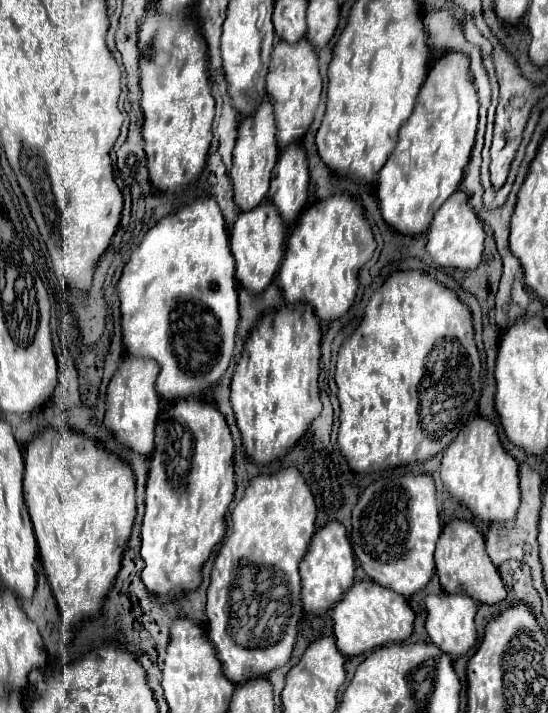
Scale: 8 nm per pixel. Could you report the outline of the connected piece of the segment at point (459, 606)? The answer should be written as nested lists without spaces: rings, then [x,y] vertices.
[[[464,591],[458,593],[440,593],[440,595],[428,595],[426,597],[426,633],[430,641],[440,647],[440,651],[460,657],[468,653],[476,643],[476,627],[474,627],[474,615],[478,611],[478,603],[468,597]]]

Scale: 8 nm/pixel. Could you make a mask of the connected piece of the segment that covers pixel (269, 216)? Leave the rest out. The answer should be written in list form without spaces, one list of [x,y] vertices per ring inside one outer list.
[[[264,199],[254,209],[242,211],[238,215],[230,233],[230,251],[236,261],[236,277],[248,291],[260,293],[272,281],[284,255],[284,235],[286,235],[286,225],[280,219],[276,207],[268,199]]]

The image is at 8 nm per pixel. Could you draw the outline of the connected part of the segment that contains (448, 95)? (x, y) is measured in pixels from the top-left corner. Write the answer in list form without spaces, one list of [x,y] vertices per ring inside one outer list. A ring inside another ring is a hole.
[[[460,53],[438,57],[420,89],[414,113],[398,133],[396,147],[378,173],[382,219],[402,235],[424,233],[440,203],[460,185],[476,137],[478,95],[468,59]]]

